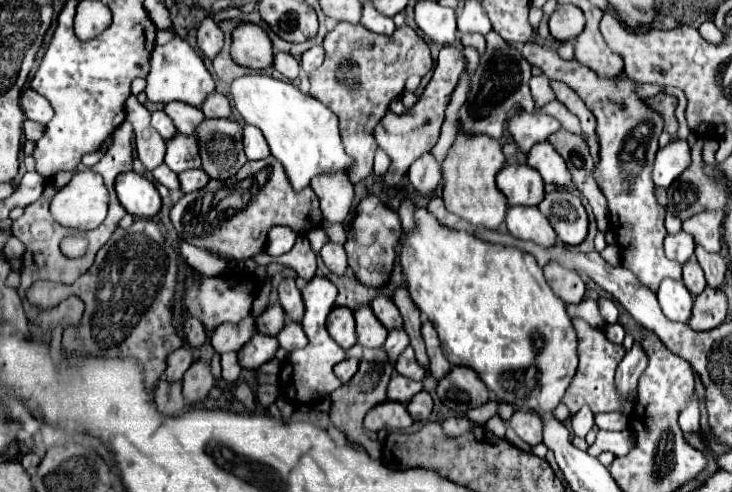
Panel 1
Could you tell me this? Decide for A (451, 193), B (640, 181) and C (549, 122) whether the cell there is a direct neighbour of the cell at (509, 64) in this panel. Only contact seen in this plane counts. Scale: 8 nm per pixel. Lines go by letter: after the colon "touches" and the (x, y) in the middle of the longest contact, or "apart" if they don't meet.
A: touches (476, 133)
B: touches (523, 56)
C: touches (507, 121)

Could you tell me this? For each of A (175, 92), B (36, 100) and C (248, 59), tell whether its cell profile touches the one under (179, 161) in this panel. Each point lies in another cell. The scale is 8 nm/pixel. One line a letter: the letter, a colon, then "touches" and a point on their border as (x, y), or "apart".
A: apart
B: apart
C: apart

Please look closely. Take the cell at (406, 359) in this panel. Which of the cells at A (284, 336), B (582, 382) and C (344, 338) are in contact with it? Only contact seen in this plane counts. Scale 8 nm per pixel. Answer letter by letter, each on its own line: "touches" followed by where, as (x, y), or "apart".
A: apart
B: apart
C: apart

